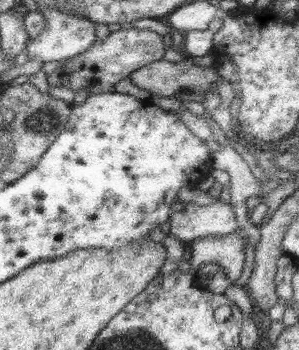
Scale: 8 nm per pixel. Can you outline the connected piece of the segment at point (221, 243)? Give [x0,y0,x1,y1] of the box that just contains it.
[188,232,246,283]

